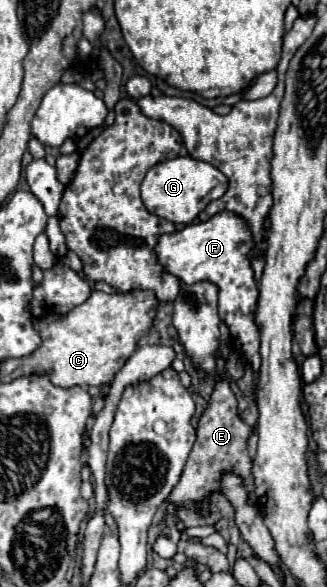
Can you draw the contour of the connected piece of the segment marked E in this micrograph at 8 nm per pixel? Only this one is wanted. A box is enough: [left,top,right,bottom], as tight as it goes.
[168,380,252,506]

